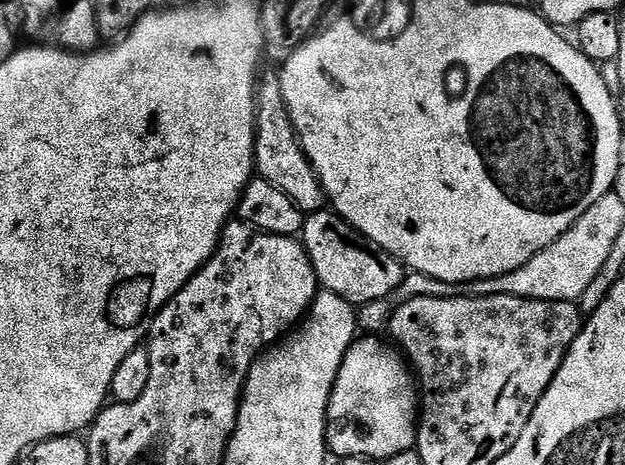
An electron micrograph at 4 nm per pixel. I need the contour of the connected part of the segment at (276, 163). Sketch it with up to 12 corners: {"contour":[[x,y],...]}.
{"contour":[[260,77],[256,175],[302,212],[325,191],[297,141],[281,77]]}

